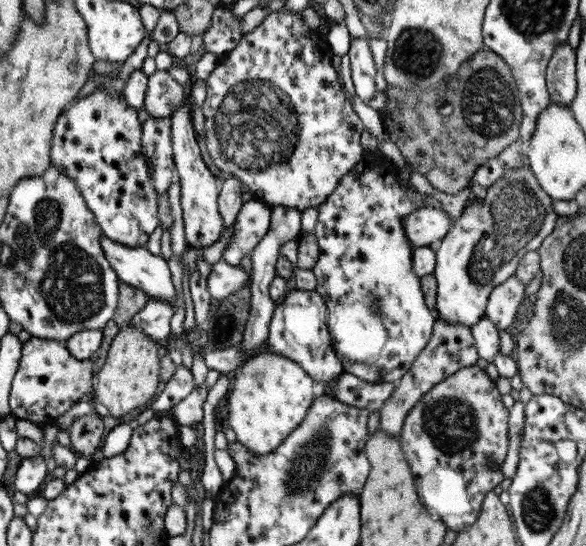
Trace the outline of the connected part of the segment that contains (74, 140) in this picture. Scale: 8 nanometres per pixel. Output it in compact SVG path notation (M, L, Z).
M99 87L95 89L91 94L72 101L69 104L69 108L59 115L54 126L54 140L50 148L50 159L51 164L56 166L56 168L62 168L62 172L66 172L66 176L70 176L70 179L77 185L77 188L81 191L82 197L84 198L87 208L91 209L91 212L96 218L97 224L101 227L102 234L108 236L113 242L124 244L128 247L133 248L146 248L149 244L149 236L153 234L153 230L160 225L160 220L158 217L158 194L156 193L154 184L152 183L151 171L148 167L146 158L144 157L141 145L141 122L137 117L138 110L129 106L123 95L119 93L112 93L107 89L102 89Z

